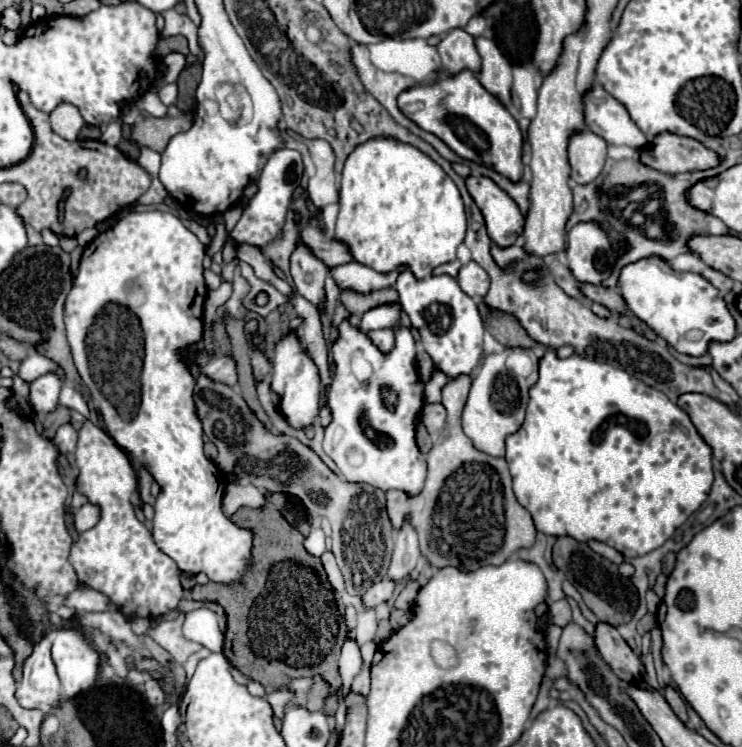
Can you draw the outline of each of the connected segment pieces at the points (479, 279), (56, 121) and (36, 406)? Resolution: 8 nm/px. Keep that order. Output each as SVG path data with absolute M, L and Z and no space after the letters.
M472 260L460 268L458 284L468 296L486 296L488 286L490 286L490 278L488 278L486 270Z
M60 104L52 114L50 114L50 122L52 128L58 136L62 136L64 140L78 140L80 130L84 126L84 120L78 112L78 108L74 108L72 104Z
M48 372L44 376L40 376L38 380L34 380L30 384L30 392L28 392L28 402L32 406L32 410L36 414L48 414L54 412L58 406L58 394L60 394L62 382L56 374Z

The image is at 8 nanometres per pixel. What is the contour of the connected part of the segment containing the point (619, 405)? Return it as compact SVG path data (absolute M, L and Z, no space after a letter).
M546 352L540 358L540 372L536 384L530 388L530 402L526 410L526 420L520 426L520 430L506 438L506 462L510 466L512 474L512 486L516 500L532 514L532 520L536 524L538 532L544 532L548 536L572 536L580 542L588 540L600 540L608 546L616 548L626 560L644 556L656 548L660 548L678 526L682 526L692 512L696 512L702 502L708 498L710 486L714 482L712 474L712 450L702 440L694 424L690 422L688 414L670 402L670 398L664 392L658 392L656 388L646 386L642 380L630 376L628 372L620 368L612 368L606 362L596 362L588 358L580 358L578 354L572 354L568 358L558 358L556 352Z

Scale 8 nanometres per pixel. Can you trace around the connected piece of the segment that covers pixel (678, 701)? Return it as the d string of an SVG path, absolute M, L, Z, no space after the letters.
M666 684L664 698L666 698L666 702L670 704L670 708L676 712L676 716L678 716L682 722L686 722L686 704L684 704L682 696L680 696L672 686L668 686L668 684Z

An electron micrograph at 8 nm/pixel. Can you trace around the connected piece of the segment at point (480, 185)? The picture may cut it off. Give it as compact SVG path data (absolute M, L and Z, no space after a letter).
M484 176L466 178L466 186L486 220L490 240L500 248L512 246L524 228L524 216L516 202Z

